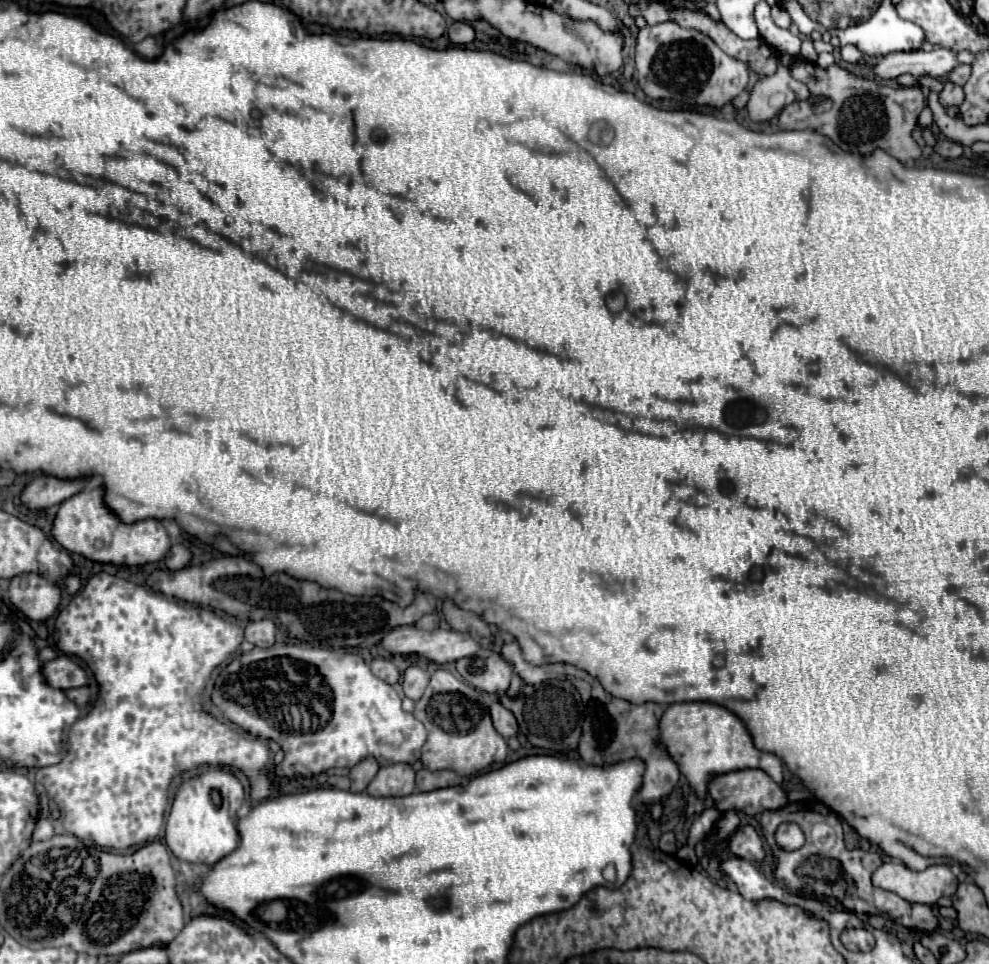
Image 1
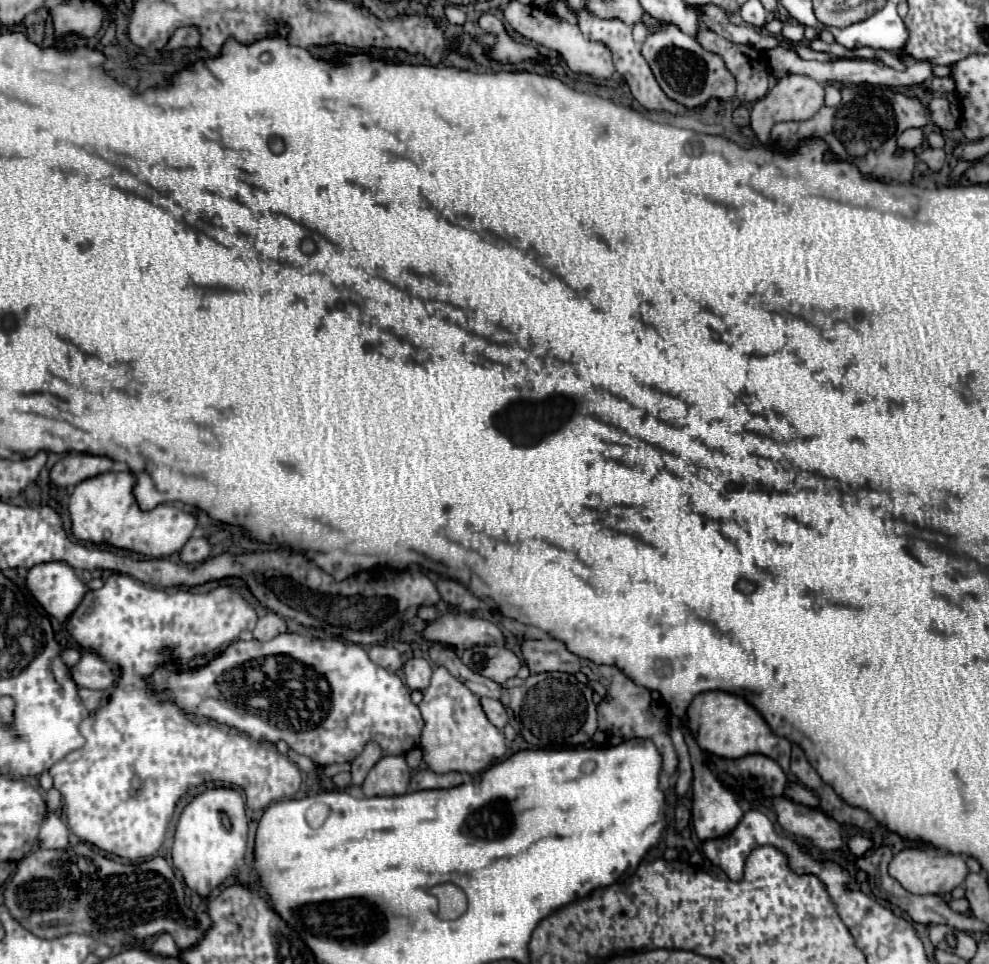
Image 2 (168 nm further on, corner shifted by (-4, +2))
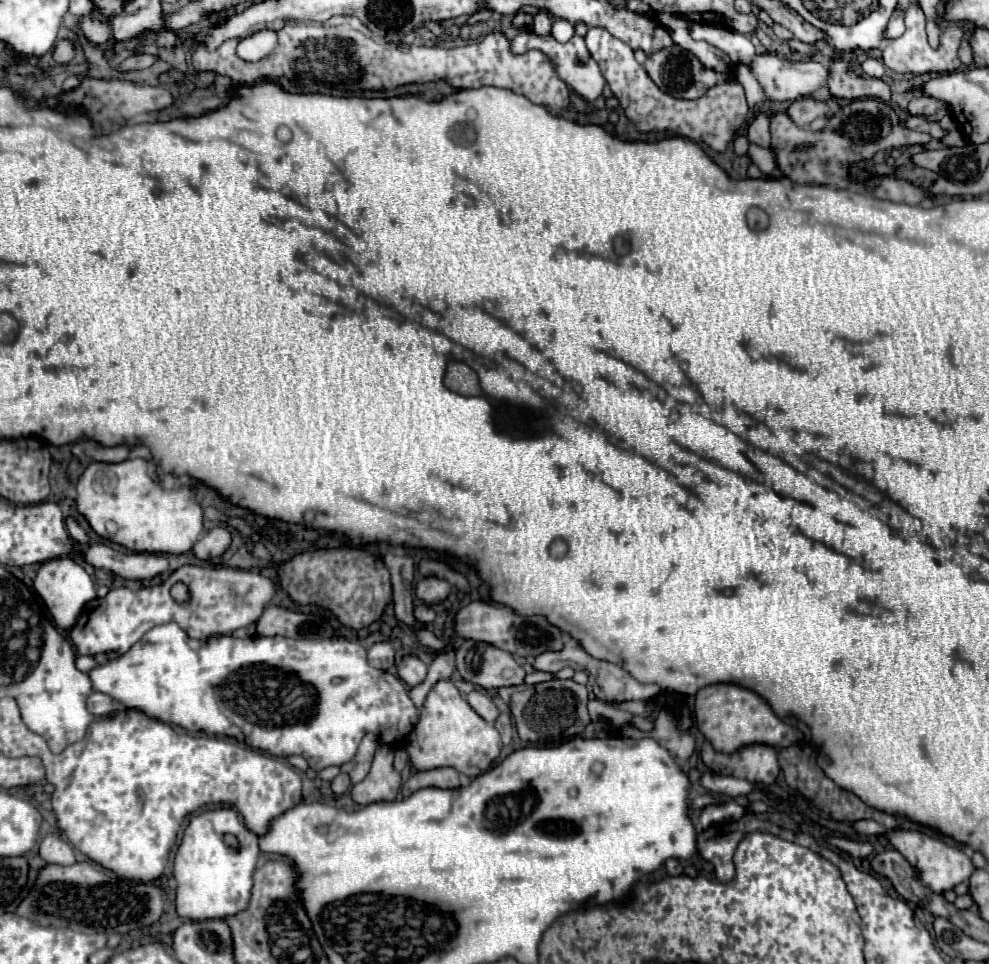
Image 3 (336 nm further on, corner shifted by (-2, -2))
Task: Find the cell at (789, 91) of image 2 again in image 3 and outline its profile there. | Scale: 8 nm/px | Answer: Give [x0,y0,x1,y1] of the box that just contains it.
[788,99,830,127]

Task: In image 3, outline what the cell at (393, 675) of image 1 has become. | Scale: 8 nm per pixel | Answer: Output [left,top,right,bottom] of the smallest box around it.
[368,641,394,669]

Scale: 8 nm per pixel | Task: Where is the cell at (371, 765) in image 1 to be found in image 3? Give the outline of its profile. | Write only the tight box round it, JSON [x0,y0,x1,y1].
[342,733,378,783]

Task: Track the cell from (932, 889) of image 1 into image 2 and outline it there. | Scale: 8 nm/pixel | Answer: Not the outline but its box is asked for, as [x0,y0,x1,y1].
[888,849,968,895]

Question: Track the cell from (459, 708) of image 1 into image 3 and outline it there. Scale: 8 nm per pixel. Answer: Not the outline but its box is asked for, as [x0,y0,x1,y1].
[408,681,500,777]

